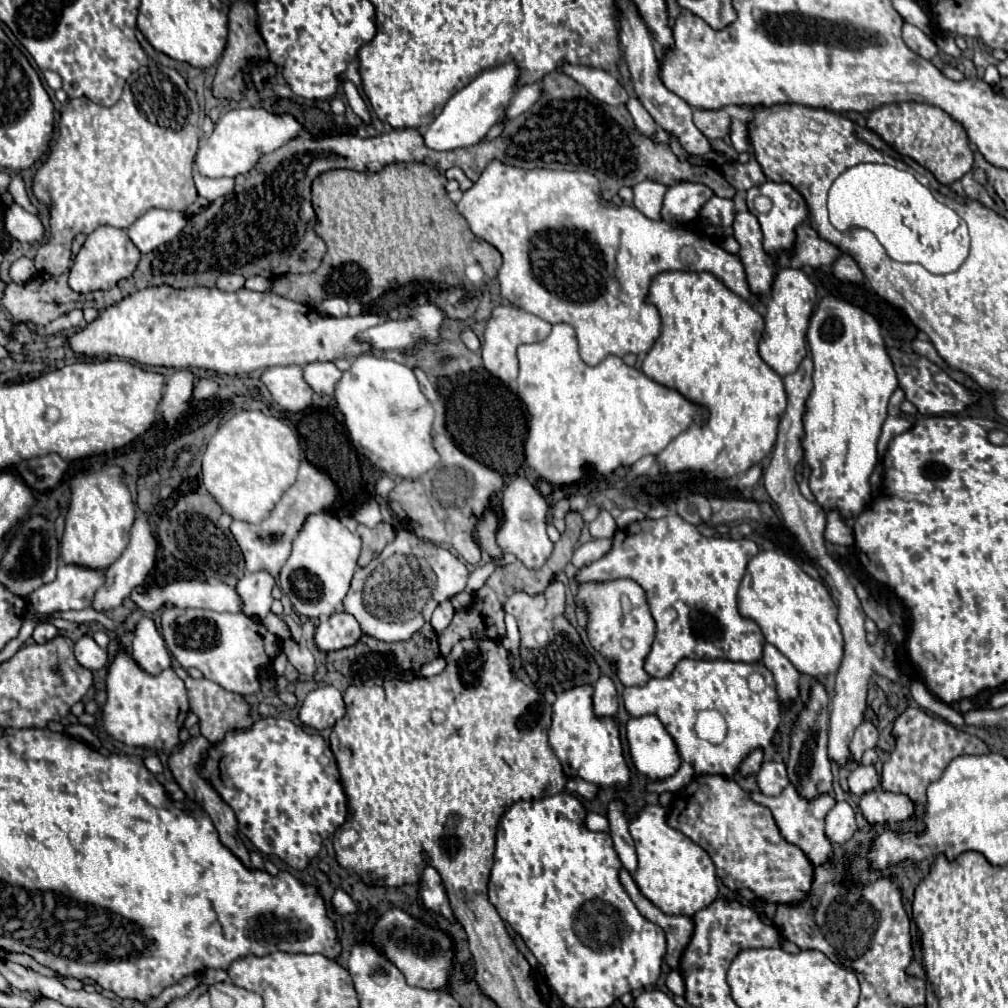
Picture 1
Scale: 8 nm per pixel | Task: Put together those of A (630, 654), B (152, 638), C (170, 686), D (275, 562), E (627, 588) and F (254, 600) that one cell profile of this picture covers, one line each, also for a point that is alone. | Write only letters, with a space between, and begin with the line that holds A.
A E
B
C
D
F

